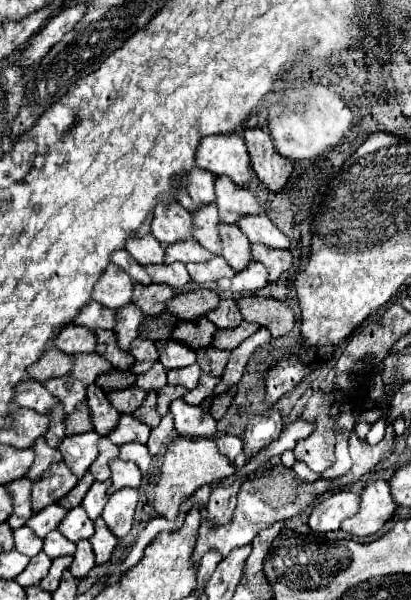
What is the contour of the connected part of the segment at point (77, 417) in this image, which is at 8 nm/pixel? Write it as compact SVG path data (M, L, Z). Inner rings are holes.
M87 401L79 403L77 409L65 417L65 431L67 435L75 435L75 433L87 433L93 431L93 423L91 423L91 411Z

